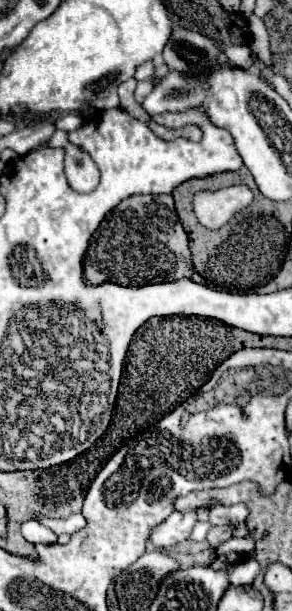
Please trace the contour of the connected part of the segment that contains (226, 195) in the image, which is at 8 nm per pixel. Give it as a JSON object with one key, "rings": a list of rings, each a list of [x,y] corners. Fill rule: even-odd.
{"rings":[[[246,185],[222,187],[218,191],[194,193],[192,207],[196,219],[210,231],[226,225],[238,211],[246,209],[254,201],[254,193]]]}

